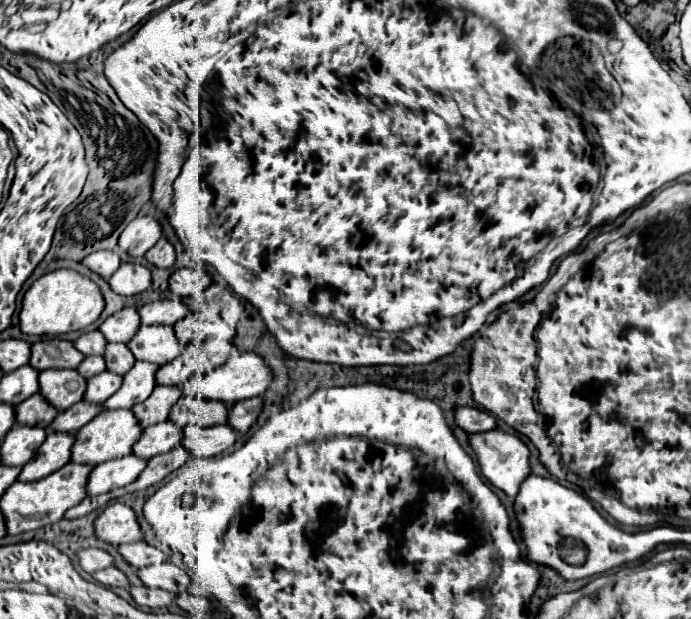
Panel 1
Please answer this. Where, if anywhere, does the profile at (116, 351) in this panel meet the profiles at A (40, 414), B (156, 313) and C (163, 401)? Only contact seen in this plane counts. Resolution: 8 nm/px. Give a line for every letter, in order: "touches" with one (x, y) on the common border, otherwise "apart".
A: apart
B: apart
C: apart

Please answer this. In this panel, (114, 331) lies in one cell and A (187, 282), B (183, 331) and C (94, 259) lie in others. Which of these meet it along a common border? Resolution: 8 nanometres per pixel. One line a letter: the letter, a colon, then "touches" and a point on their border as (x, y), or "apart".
A: apart
B: apart
C: apart

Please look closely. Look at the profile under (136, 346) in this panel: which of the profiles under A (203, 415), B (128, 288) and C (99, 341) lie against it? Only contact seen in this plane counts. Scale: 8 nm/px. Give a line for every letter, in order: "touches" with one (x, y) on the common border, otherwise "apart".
A: apart
B: apart
C: apart

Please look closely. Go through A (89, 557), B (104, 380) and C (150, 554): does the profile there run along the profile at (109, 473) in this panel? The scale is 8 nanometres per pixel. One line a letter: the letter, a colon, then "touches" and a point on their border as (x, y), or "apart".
A: apart
B: apart
C: apart

